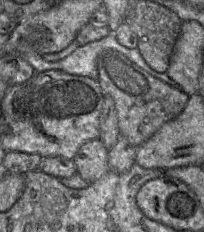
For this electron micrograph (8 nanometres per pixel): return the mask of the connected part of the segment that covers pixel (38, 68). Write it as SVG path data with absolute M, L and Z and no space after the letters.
M115 32L110 33L102 39L77 47L69 56L56 62L45 61L41 55L36 53L27 53L18 56L32 65L37 73L48 70L59 70L71 75L86 76L97 80L97 57L105 49L118 51L153 77L172 87L179 88L176 82L168 77L166 73L153 70L142 58L137 47L131 49L121 45L116 40Z

